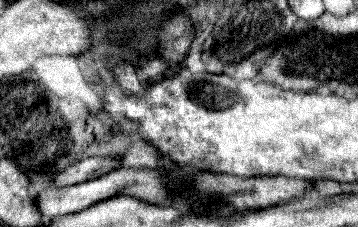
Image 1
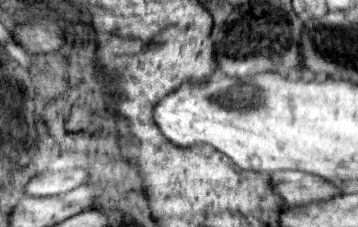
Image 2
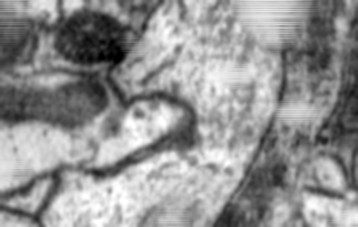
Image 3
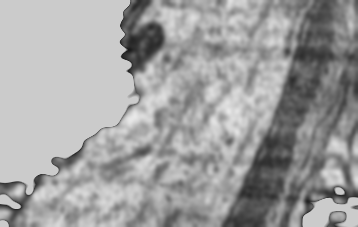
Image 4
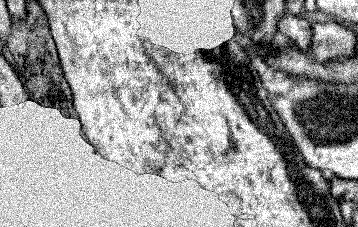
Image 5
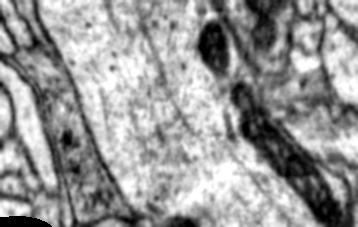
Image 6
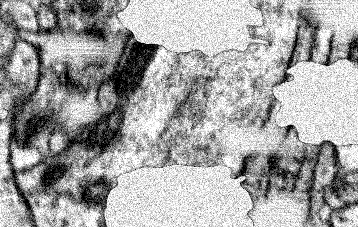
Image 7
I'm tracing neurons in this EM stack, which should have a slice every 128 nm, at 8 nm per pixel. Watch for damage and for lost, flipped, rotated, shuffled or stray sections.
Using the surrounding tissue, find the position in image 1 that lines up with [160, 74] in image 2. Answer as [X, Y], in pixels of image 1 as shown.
[161, 71]

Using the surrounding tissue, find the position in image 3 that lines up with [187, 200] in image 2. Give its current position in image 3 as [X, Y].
[164, 202]

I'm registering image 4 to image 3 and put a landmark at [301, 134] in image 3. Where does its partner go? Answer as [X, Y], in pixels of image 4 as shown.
[300, 134]

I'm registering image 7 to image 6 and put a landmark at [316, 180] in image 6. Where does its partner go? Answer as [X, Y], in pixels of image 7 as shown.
[46, 177]

